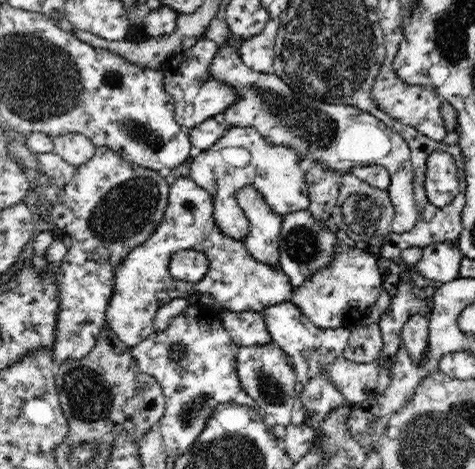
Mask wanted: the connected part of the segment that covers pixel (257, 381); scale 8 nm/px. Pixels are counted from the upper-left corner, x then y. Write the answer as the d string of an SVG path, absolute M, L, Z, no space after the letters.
M275 344L236 348L238 352L234 362L240 379L240 388L253 398L259 409L280 431L291 426L291 412L298 392L295 389L295 369L288 361L286 353Z

